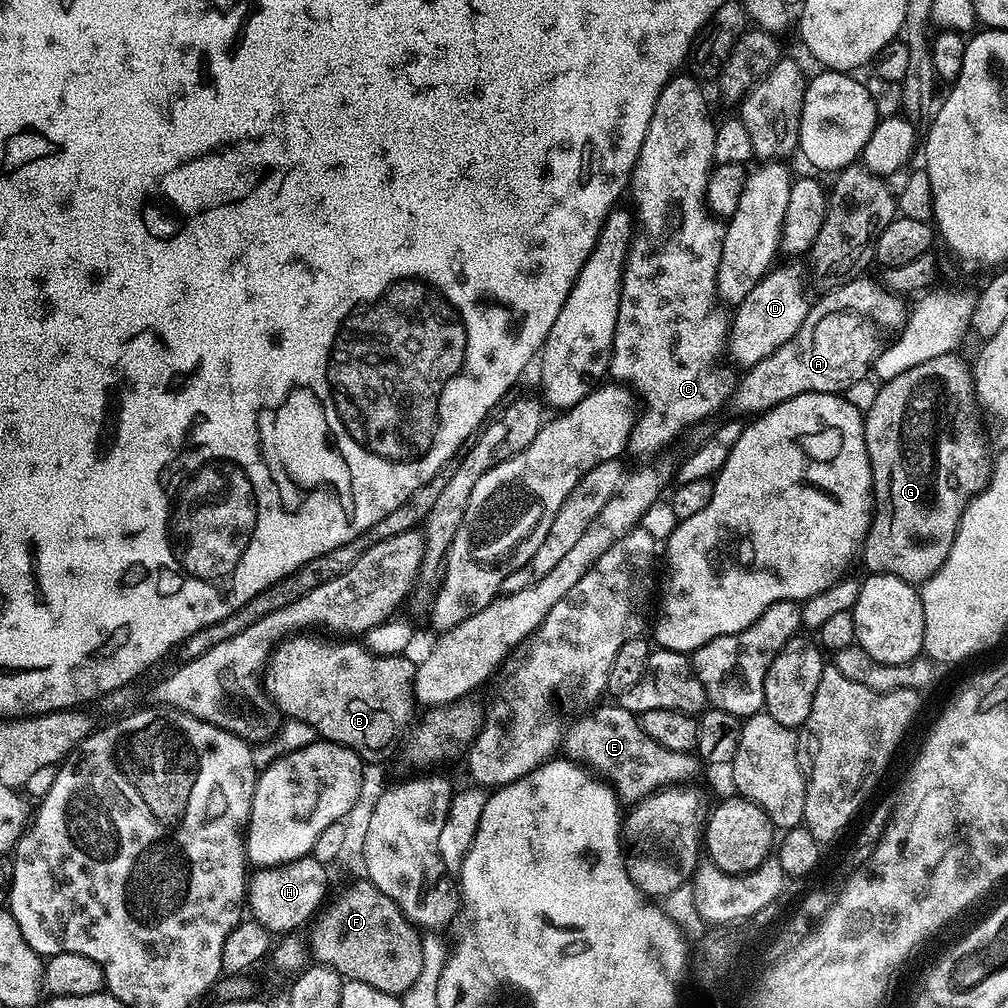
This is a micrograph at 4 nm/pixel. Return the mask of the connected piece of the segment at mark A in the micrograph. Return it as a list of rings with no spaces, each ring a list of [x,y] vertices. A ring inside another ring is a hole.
[[[864,279],[845,280],[828,290],[817,304],[815,301],[798,334],[786,346],[778,346],[770,358],[762,358],[762,362],[751,365],[745,371],[748,373],[739,377],[734,404],[744,412],[759,414],[803,392],[842,394],[854,382],[865,379],[880,351],[903,327],[906,304],[874,280]]]

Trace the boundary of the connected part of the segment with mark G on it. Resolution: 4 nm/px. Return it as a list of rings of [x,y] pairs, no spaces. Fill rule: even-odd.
[[[956,354],[930,358],[930,362],[922,362],[918,366],[906,370],[898,376],[881,383],[876,389],[874,406],[863,413],[864,437],[866,438],[866,450],[870,458],[870,470],[872,471],[872,498],[874,501],[874,511],[872,513],[872,524],[868,528],[868,533],[862,545],[862,560],[868,567],[867,571],[872,574],[883,574],[885,576],[897,576],[913,586],[926,581],[940,569],[942,562],[954,552],[954,534],[960,525],[960,519],[969,501],[981,492],[989,477],[990,454],[984,449],[982,441],[976,437],[976,432],[970,425],[964,424],[964,416],[960,411],[964,408],[964,403],[970,400],[972,392],[972,373],[967,363],[963,364]]]

